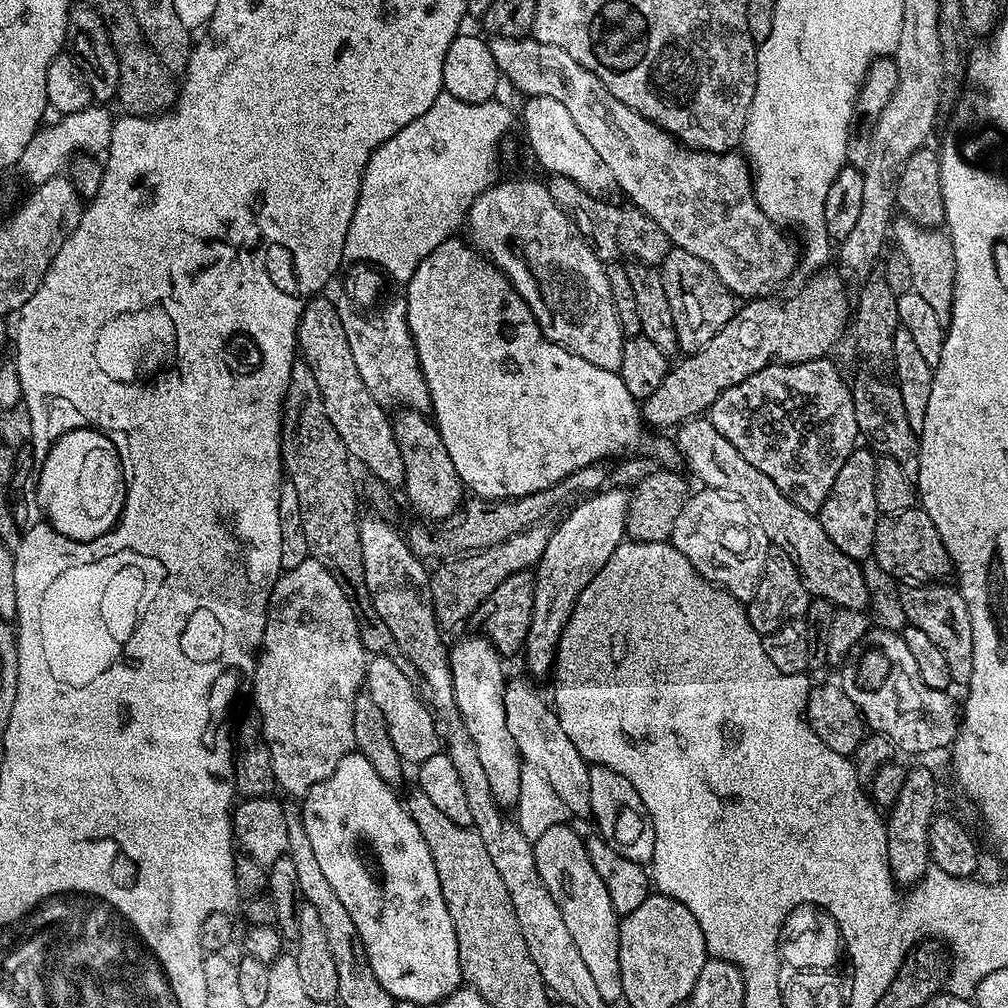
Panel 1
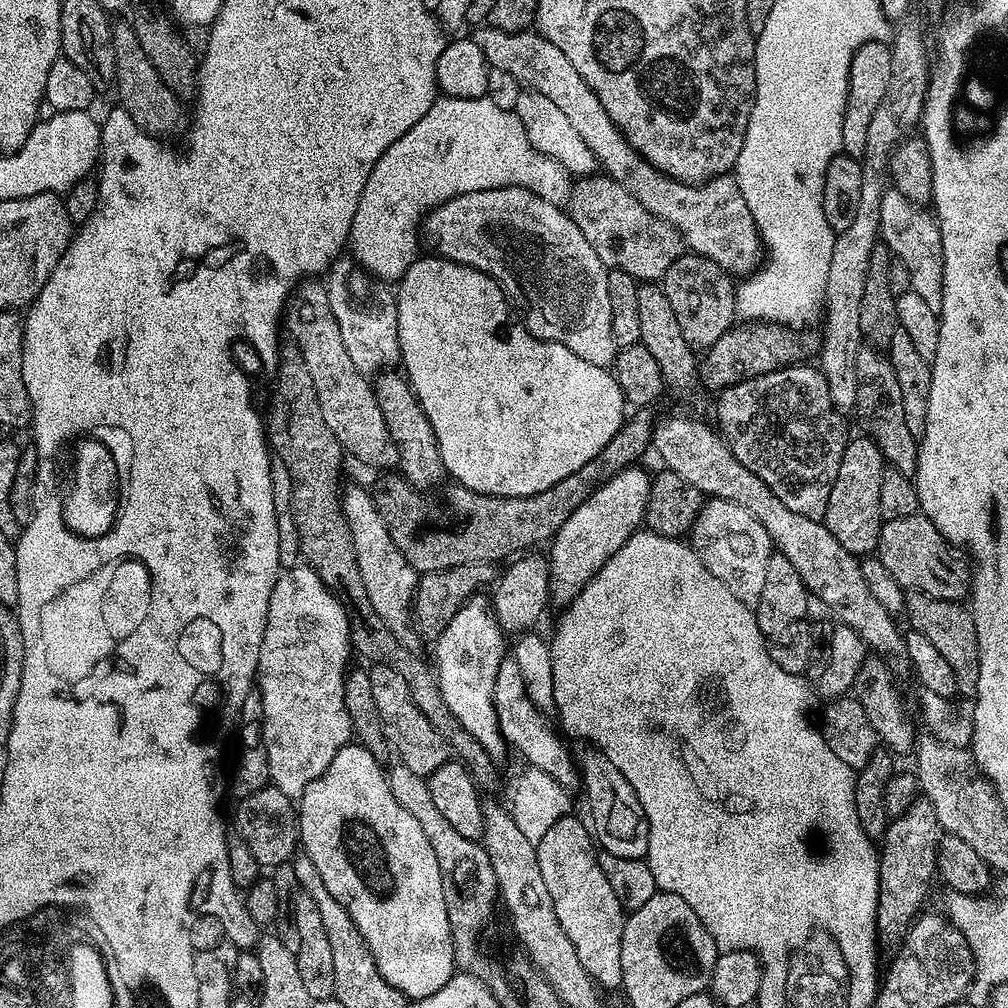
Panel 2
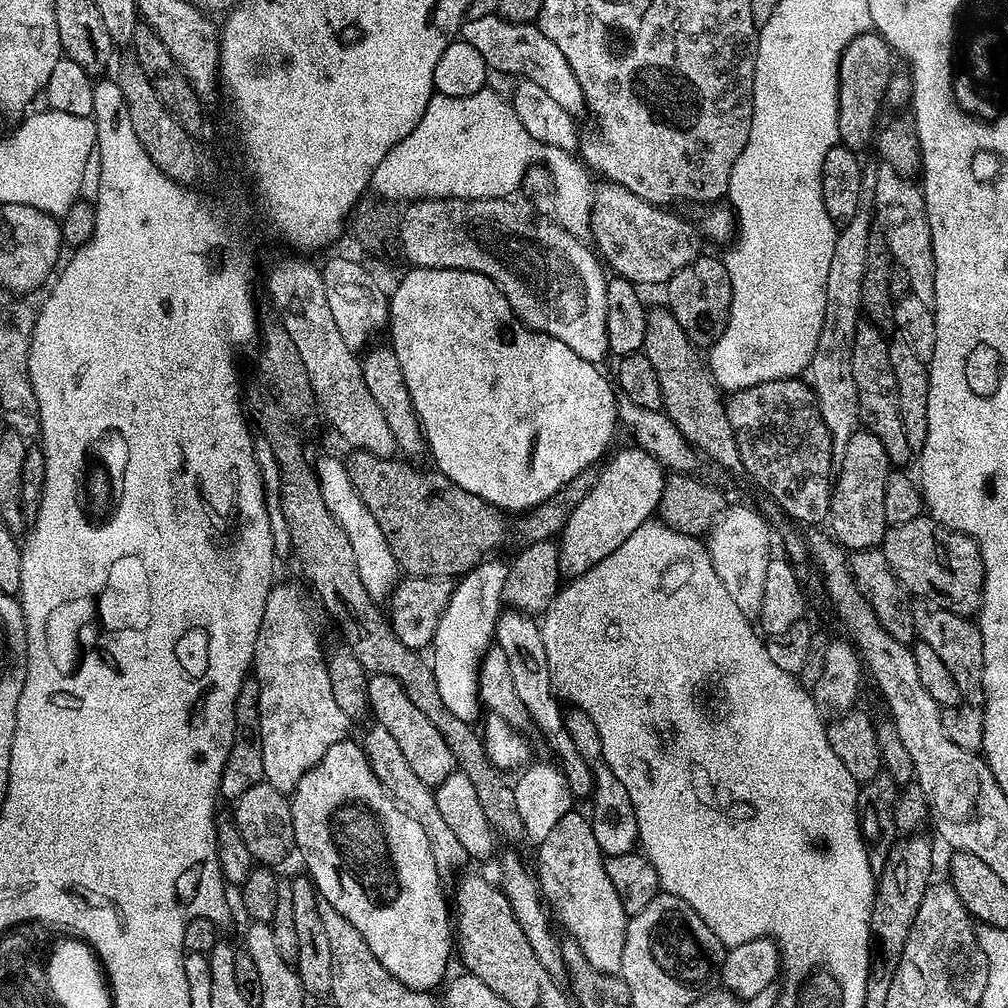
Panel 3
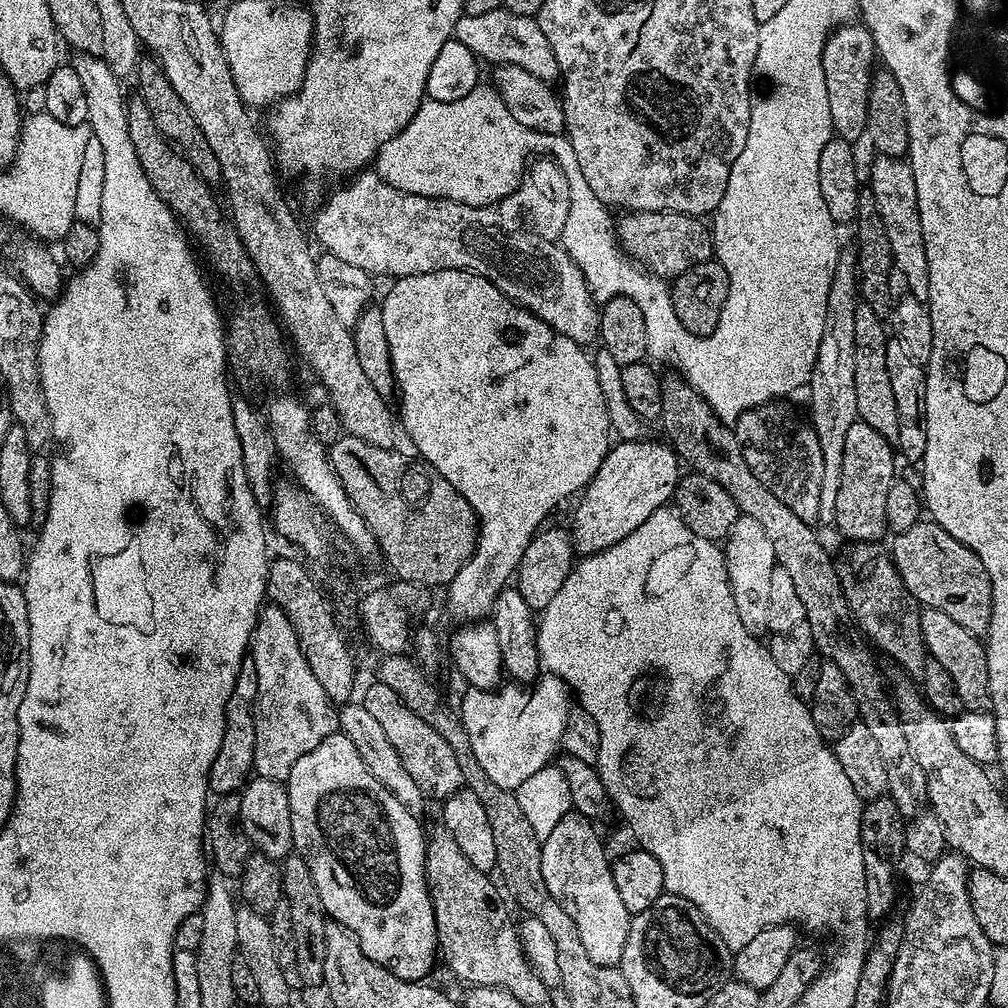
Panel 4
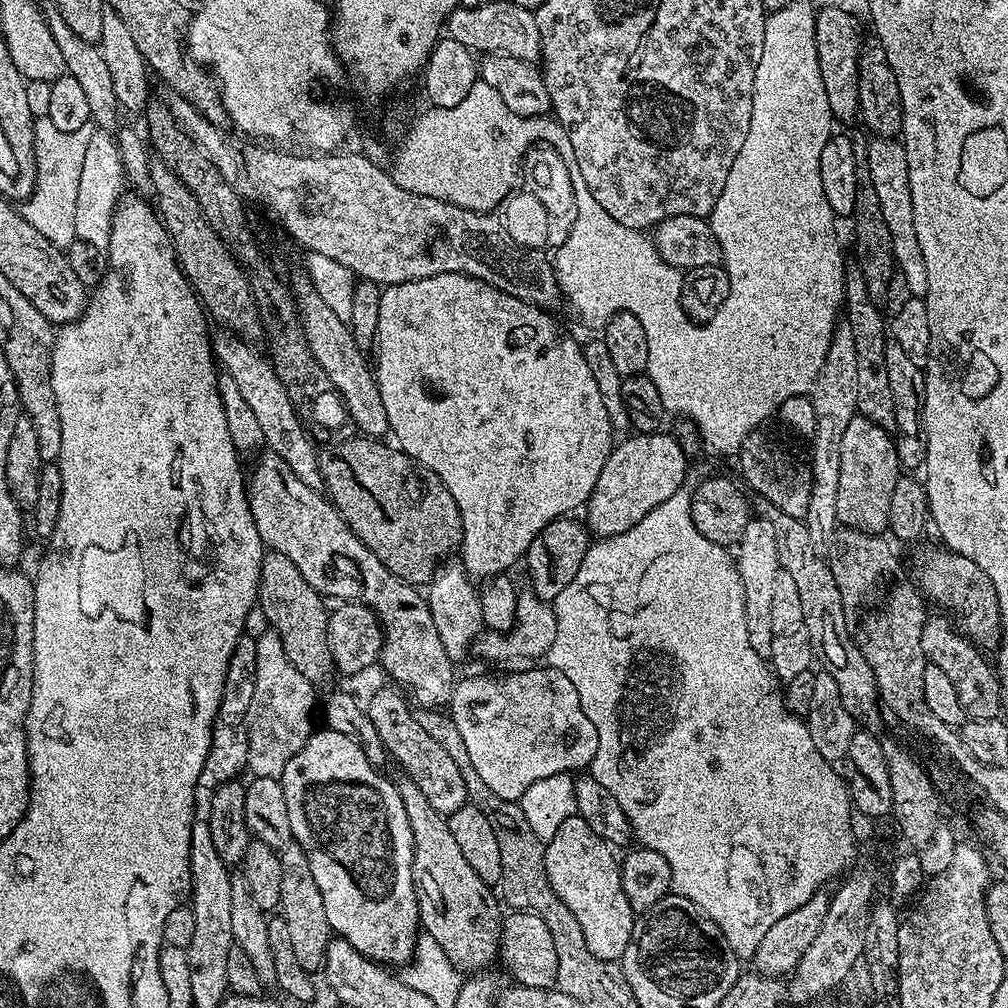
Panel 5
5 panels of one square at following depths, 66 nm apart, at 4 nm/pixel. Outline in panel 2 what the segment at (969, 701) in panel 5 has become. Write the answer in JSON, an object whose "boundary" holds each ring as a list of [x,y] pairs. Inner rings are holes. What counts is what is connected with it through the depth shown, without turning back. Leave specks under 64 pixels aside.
{"boundary":[[[908,592],[906,596],[906,617],[911,631],[923,634],[941,652],[944,660],[954,670],[961,697],[975,697],[978,690],[978,634],[971,611],[963,603],[954,600],[930,598],[921,592]]]}

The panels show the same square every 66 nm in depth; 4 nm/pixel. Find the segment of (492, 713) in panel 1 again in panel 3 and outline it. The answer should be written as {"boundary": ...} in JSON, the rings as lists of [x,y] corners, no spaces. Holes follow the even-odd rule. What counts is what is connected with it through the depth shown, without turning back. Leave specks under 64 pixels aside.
{"boundary":[[[489,558],[459,577],[430,645],[430,663],[434,682],[438,682],[438,694],[442,694],[446,710],[452,711],[467,724],[472,724],[475,716],[482,712],[478,690],[480,662],[484,653],[494,644],[496,620],[502,611],[507,573],[507,563],[499,564],[496,558]]]}

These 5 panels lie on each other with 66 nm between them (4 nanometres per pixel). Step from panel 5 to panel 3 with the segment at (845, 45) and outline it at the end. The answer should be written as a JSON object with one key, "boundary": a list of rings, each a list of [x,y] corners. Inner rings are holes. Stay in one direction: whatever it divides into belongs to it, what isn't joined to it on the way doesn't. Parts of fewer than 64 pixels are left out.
{"boundary":[[[875,30],[858,34],[840,55],[836,69],[836,98],[838,100],[839,143],[845,148],[861,150],[873,143],[878,128],[876,114],[886,100],[888,83],[894,75],[894,53]]]}

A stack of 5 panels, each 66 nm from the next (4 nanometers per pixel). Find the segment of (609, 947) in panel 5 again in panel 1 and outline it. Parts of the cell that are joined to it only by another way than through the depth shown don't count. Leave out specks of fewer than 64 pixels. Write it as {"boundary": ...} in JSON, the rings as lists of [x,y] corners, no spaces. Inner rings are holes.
{"boundary":[[[563,822],[550,827],[533,843],[538,874],[542,874],[542,882],[546,882],[550,898],[560,904],[566,930],[570,930],[570,938],[574,938],[574,946],[578,946],[602,998],[609,1002],[619,1001],[624,994],[622,970],[618,962],[621,917],[617,916],[610,902],[610,894],[606,894],[602,878],[598,878],[594,866],[590,866],[585,837],[579,836],[569,824]]]}

